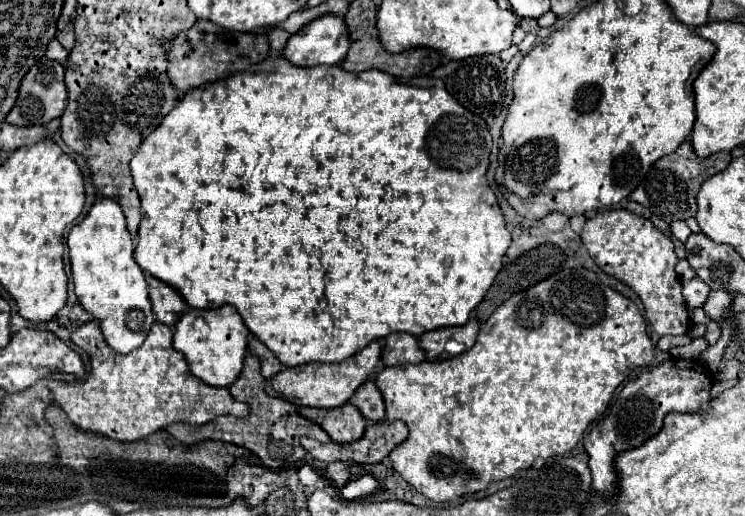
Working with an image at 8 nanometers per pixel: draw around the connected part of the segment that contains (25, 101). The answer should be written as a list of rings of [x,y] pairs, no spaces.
[[[41,59],[37,67],[33,67],[19,87],[19,97],[11,113],[7,115],[9,125],[17,127],[29,127],[29,125],[47,125],[51,119],[61,117],[65,105],[67,105],[67,89],[63,83],[63,65],[51,59]]]

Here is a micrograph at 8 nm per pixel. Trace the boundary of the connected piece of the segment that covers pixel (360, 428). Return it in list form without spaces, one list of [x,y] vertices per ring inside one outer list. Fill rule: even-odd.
[[[345,403],[337,409],[299,407],[299,413],[305,419],[323,427],[335,443],[353,443],[363,435],[365,427],[367,427],[367,421],[357,411],[357,407],[353,407],[351,403]]]

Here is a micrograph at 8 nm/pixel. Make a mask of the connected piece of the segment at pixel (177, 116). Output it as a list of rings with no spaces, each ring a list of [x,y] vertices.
[[[277,57],[277,59],[265,59],[261,65],[255,65],[251,67],[249,71],[243,71],[243,73],[237,73],[225,81],[219,81],[219,83],[213,83],[213,85],[207,85],[205,89],[203,87],[197,87],[193,89],[189,95],[185,95],[177,107],[161,121],[161,125],[153,131],[153,135],[149,135],[139,151],[135,153],[135,157],[131,159],[129,163],[129,169],[131,169],[131,177],[133,177],[133,183],[135,183],[135,189],[139,193],[139,199],[141,199],[141,227],[139,227],[139,233],[137,233],[137,247],[135,247],[135,261],[139,263],[139,267],[153,275],[155,279],[167,283],[169,287],[177,289],[177,293],[185,299],[185,303],[191,307],[191,309],[215,309],[215,307],[221,307],[221,305],[233,305],[237,307],[237,311],[241,313],[247,329],[259,339],[263,341],[269,351],[281,361],[283,367],[297,367],[297,365],[305,365],[305,363],[311,363],[311,361],[343,361],[351,355],[355,355],[357,351],[361,351],[369,341],[377,341],[377,339],[385,339],[389,333],[411,333],[415,337],[427,333],[427,331],[433,331],[433,329],[441,329],[441,327],[461,327],[469,321],[471,317],[471,311],[481,303],[481,299],[485,297],[485,293],[489,291],[489,287],[493,285],[497,273],[501,271],[503,267],[503,255],[507,253],[509,249],[509,243],[511,243],[511,233],[507,231],[505,227],[505,221],[503,221],[503,213],[497,205],[497,199],[495,199],[495,193],[493,189],[489,187],[487,179],[485,179],[485,173],[489,169],[489,147],[487,147],[487,141],[485,137],[489,137],[487,133],[487,127],[483,125],[481,119],[477,119],[471,111],[465,111],[465,107],[461,107],[447,91],[445,91],[445,85],[437,79],[429,79],[429,77],[415,77],[415,79],[409,79],[409,81],[395,81],[391,75],[387,73],[381,73],[377,69],[369,69],[369,71],[363,71],[363,73],[345,73],[341,71],[339,65],[335,67],[295,67],[291,65],[289,61],[285,63],[283,57]]]

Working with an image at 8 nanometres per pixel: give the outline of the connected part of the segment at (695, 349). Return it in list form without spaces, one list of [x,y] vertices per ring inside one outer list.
[[[703,337],[699,339],[693,339],[691,343],[687,345],[677,345],[675,349],[671,349],[669,353],[677,359],[699,359],[699,355],[703,353],[703,349],[707,347],[707,341]]]

